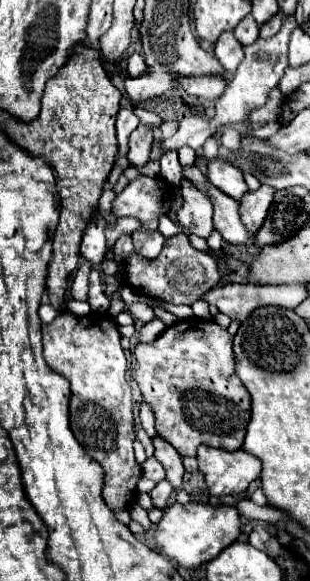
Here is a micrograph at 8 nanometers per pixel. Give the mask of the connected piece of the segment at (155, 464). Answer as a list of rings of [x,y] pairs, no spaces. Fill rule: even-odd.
[[[149,457],[145,463],[143,463],[143,477],[147,479],[153,479],[153,481],[163,481],[165,479],[165,469],[163,465],[155,459],[155,457]]]

